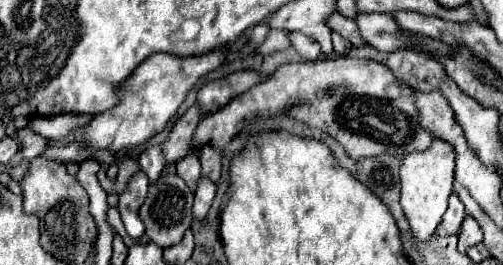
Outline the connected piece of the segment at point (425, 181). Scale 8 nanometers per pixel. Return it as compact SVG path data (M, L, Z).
M435 138L431 148L425 152L413 152L407 154L401 164L401 208L405 212L405 218L409 222L411 234L417 240L429 240L439 226L445 210L447 210L447 198L451 196L451 184L453 184L453 172L455 172L455 150L449 142Z

